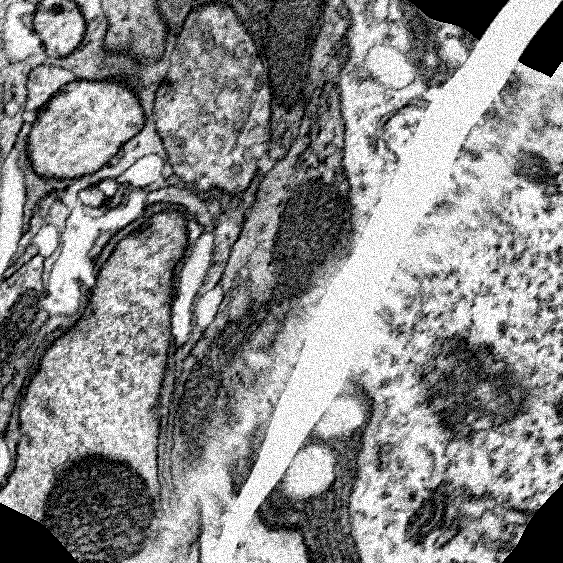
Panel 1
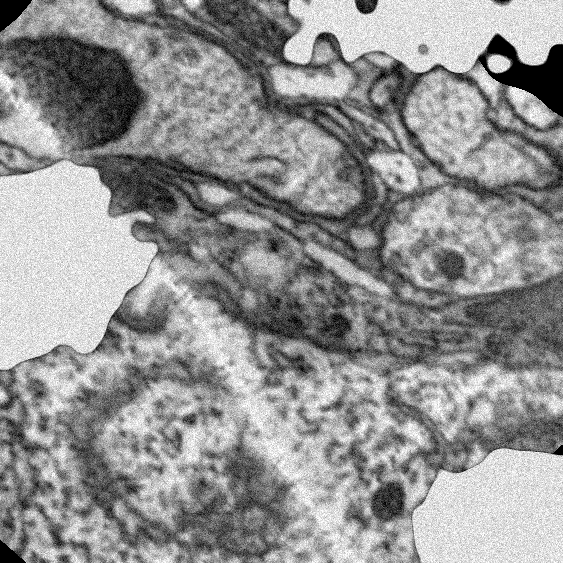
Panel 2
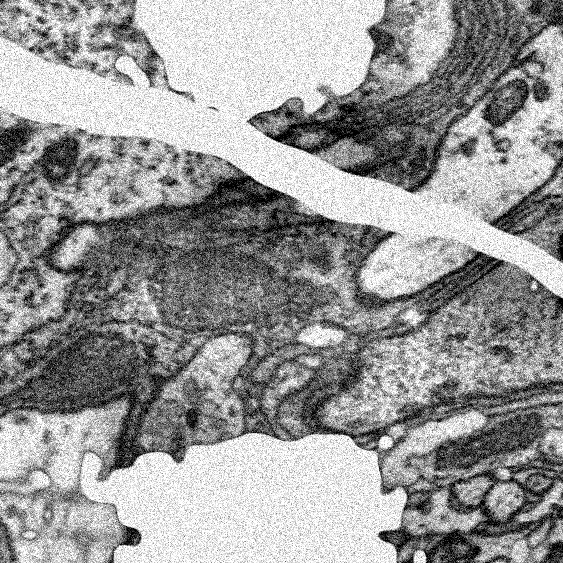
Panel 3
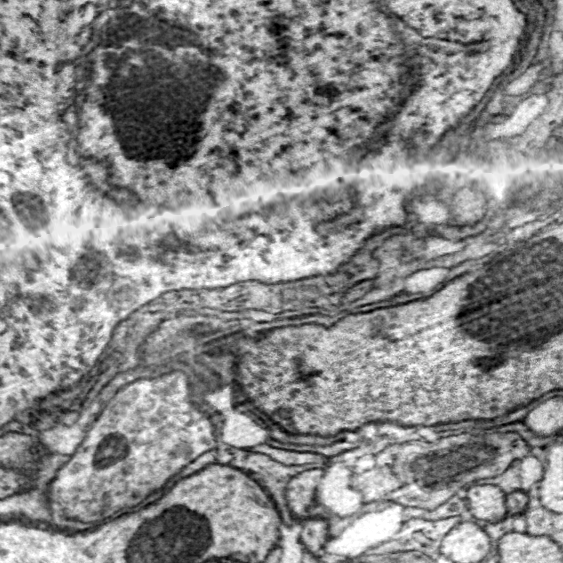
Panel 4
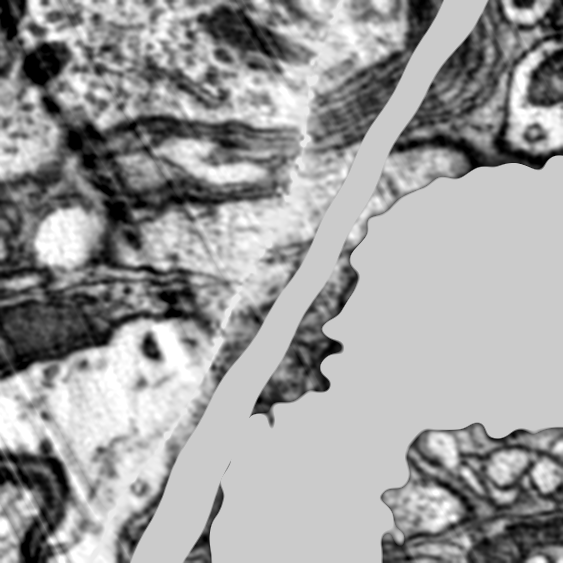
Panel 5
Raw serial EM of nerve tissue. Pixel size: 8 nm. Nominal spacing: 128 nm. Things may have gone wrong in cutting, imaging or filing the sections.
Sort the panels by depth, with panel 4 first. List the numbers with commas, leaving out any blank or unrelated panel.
4, 2, 1, 3, 5

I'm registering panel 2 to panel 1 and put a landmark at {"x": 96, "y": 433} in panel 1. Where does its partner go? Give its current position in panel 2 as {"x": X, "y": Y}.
{"x": 135, "y": 99}

